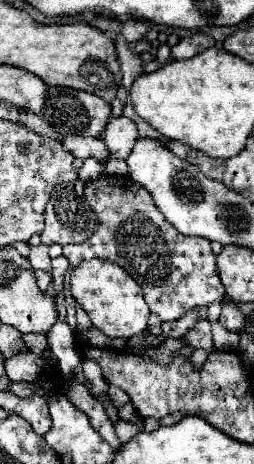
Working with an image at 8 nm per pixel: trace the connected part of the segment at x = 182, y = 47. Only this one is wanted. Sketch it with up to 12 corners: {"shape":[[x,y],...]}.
{"shape":[[208,34],[182,38],[172,48],[172,60],[192,58],[216,40]]}

